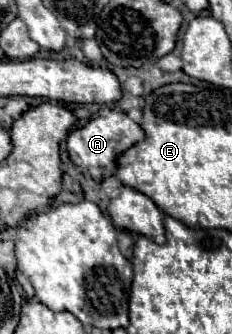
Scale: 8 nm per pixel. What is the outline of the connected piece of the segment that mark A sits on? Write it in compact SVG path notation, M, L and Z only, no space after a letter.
M111 109L107 115L99 115L95 119L91 119L87 125L75 129L69 133L67 141L65 141L65 147L67 147L67 153L73 161L75 167L79 167L83 171L83 175L95 179L95 181L101 181L105 177L111 177L115 167L113 167L113 161L119 153L123 153L125 149L129 149L131 145L139 143L143 139L143 131L141 127L131 121L125 111L121 109Z

